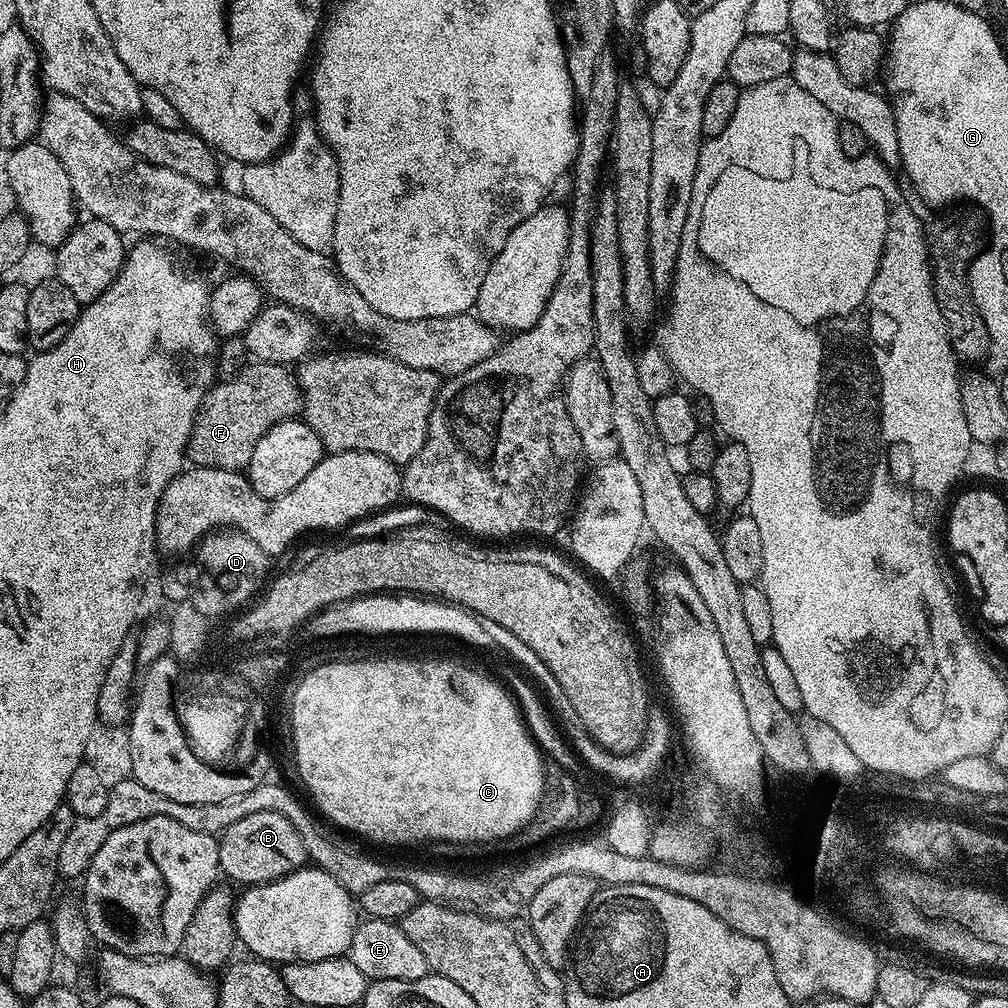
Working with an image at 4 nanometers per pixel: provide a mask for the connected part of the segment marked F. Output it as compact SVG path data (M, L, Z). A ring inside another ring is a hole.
M252 362L245 366L232 380L220 380L204 395L196 415L192 433L188 439L187 459L197 468L221 468L231 472L247 469L250 458L254 458L254 446L262 442L262 434L270 431L275 424L291 420L301 411L302 397L295 375L292 376L283 364Z

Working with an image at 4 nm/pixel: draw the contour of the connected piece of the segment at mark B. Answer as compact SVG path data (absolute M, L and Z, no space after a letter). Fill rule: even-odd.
M255 812L238 818L219 837L220 870L240 886L268 884L290 875L309 863L308 851L294 826L277 812Z

